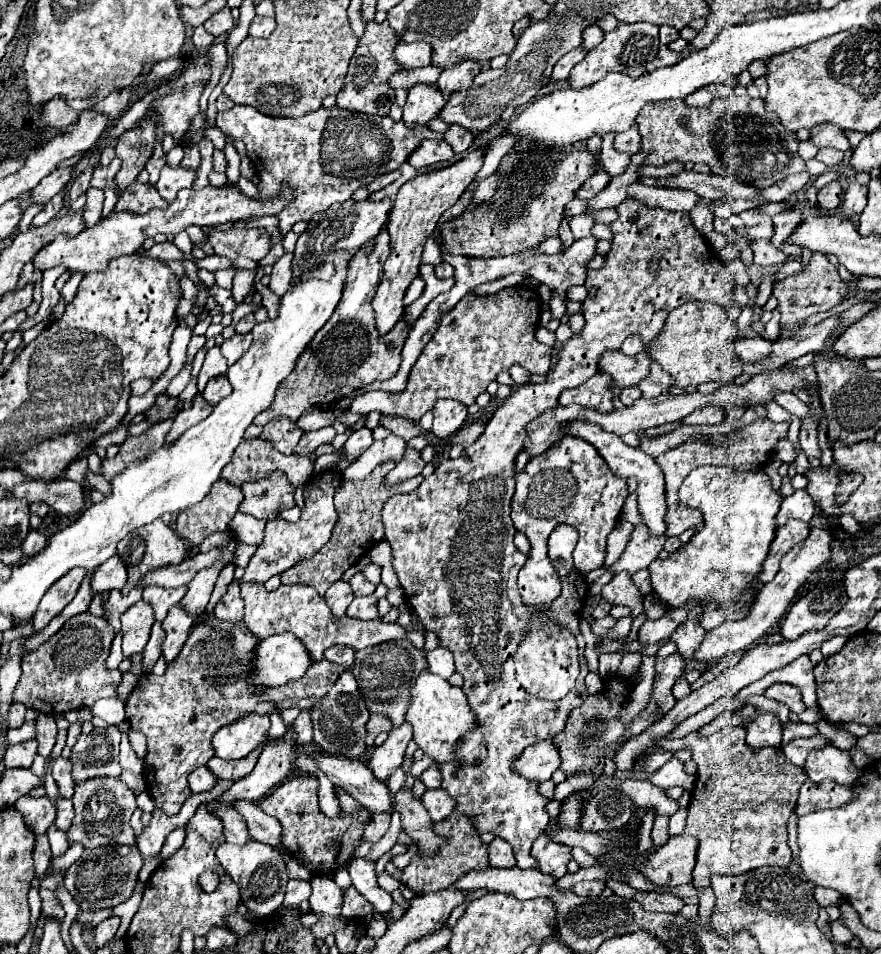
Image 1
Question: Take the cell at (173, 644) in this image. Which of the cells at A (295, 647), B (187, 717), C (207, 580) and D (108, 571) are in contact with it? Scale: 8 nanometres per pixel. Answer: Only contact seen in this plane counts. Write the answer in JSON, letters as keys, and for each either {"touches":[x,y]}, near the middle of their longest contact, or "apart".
{"A":"apart","B":{"touches":[185,641]},"C":{"touches":[187,610]},"D":"apart"}

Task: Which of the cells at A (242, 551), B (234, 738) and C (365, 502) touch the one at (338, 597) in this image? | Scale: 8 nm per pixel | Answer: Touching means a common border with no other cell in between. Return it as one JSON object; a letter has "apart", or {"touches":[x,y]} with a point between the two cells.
{"A":"apart","B":"apart","C":{"touches":[330,585]}}

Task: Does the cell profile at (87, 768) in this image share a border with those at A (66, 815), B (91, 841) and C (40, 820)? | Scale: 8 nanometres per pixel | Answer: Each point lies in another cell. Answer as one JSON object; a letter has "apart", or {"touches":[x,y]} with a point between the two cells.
{"A":"apart","B":{"touches":[97,778]},"C":"apart"}

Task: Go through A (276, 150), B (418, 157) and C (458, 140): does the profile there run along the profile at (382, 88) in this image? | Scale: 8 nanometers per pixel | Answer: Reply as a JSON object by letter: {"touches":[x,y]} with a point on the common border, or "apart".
{"A":{"touches":[360,111]},"B":"apart","C":"apart"}

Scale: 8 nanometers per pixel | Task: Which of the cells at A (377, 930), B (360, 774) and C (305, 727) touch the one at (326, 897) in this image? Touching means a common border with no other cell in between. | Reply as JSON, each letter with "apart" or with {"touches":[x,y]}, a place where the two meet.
{"A":"apart","B":"apart","C":"apart"}

